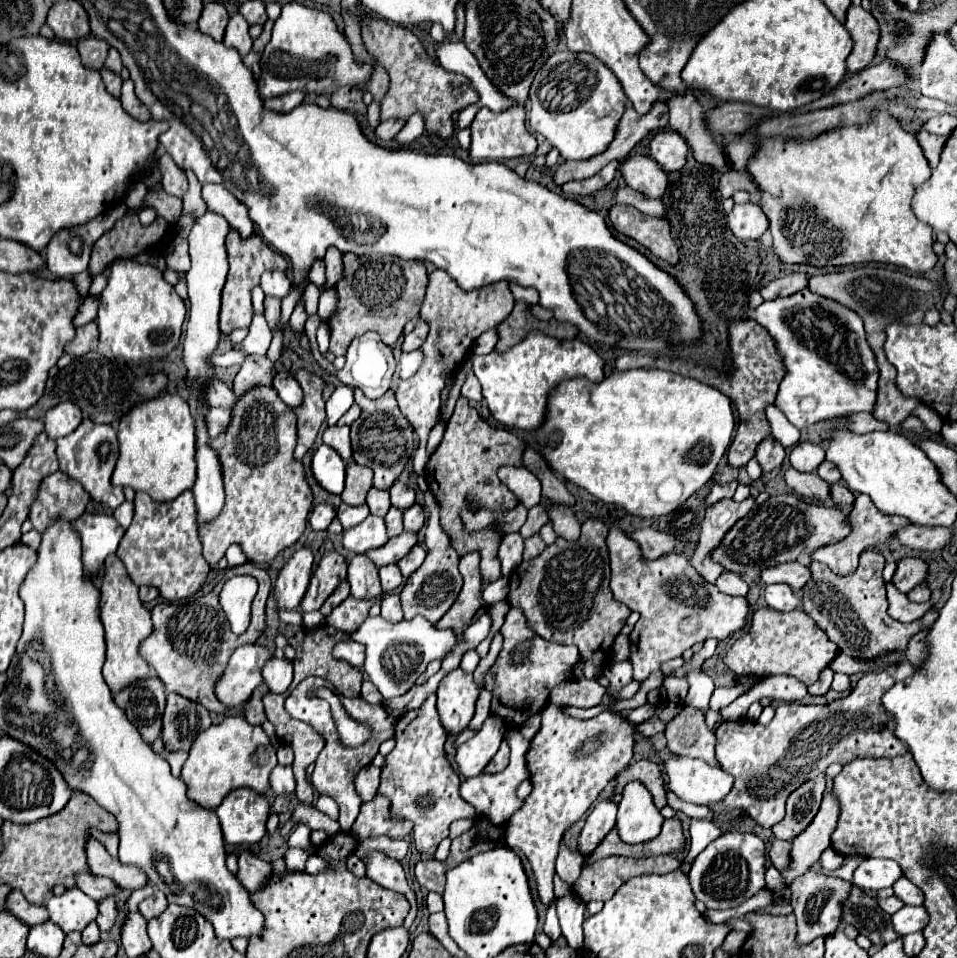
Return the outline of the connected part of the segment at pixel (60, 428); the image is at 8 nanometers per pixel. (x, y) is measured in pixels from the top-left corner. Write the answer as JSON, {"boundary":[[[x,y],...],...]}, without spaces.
{"boundary":[[[64,401],[46,413],[44,431],[48,433],[50,439],[58,439],[76,431],[80,423],[82,423],[82,411],[78,409],[78,405]]]}

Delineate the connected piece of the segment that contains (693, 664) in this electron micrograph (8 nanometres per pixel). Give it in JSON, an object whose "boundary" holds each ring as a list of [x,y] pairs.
{"boundary":[[[716,639],[706,641],[704,647],[698,653],[694,653],[690,661],[686,661],[686,665],[688,665],[686,681],[688,681],[690,689],[688,689],[688,695],[686,695],[684,703],[700,709],[702,713],[708,711],[708,701],[710,701],[712,691],[714,691],[714,681],[702,671],[702,663],[712,657],[716,645],[718,645]]]}

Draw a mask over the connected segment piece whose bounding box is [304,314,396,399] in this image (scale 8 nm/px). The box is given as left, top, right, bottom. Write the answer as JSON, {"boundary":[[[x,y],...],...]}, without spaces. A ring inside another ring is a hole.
{"boundary":[[[318,314],[312,315],[312,317],[308,317],[306,320],[304,332],[309,338],[313,356],[322,372],[326,372],[328,375],[335,375],[338,377],[340,383],[344,383],[344,385],[348,385],[348,387],[360,389],[368,399],[378,399],[378,397],[382,397],[382,395],[390,389],[392,373],[394,373],[394,369],[396,369],[396,361],[394,361],[392,349],[390,349],[388,345],[384,345],[384,343],[378,343],[379,335],[374,331],[369,331],[350,343],[348,355],[346,355],[346,365],[344,365],[344,369],[337,370],[319,352],[316,332],[320,324],[321,319]],[[362,385],[366,385],[366,387],[362,387]]]}

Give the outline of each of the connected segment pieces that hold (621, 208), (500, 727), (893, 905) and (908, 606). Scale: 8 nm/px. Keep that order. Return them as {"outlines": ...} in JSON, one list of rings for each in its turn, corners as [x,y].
{"outlines":[[[[614,205],[610,209],[610,223],[618,233],[624,233],[626,237],[644,245],[662,261],[670,265],[676,265],[680,261],[678,245],[666,221],[642,217],[642,213],[638,213],[638,209],[630,209],[630,205]]],[[[490,715],[482,729],[468,739],[464,745],[458,747],[456,751],[456,765],[458,765],[458,773],[468,777],[476,777],[484,771],[484,767],[490,763],[490,759],[496,755],[500,743],[504,737],[504,723]]],[[[894,895],[888,897],[888,899],[878,899],[878,905],[880,905],[882,911],[886,911],[886,913],[890,913],[890,915],[904,907],[904,903],[902,903],[898,897],[894,897]]],[[[888,583],[888,613],[892,619],[898,619],[902,623],[910,623],[922,617],[926,609],[930,609],[932,603],[912,603],[904,593],[900,593],[892,583]]]]}

